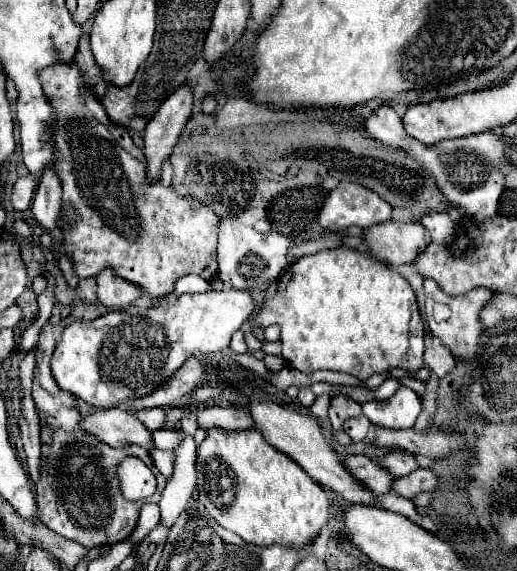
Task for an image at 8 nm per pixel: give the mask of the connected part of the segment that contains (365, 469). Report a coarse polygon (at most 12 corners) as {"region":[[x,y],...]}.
{"region":[[344,456],[346,470],[374,494],[390,492],[394,476],[376,460]]}

